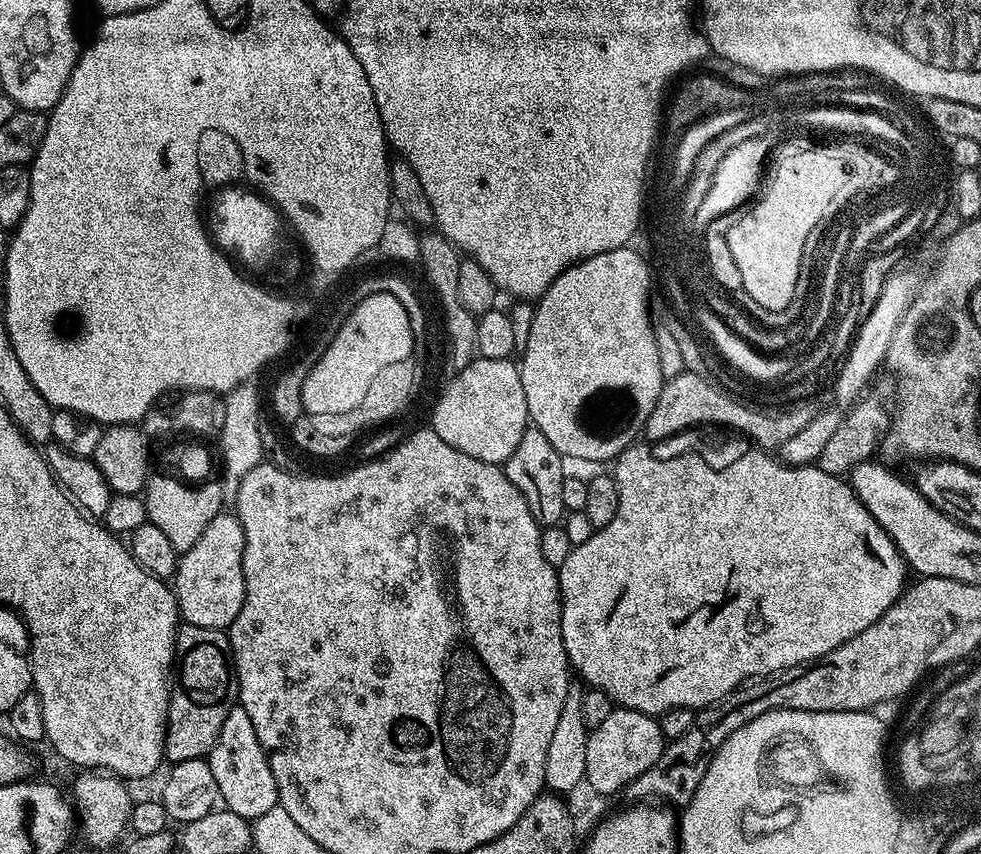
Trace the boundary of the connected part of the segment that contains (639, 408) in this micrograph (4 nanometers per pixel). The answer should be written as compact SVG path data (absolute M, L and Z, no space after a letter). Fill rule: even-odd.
M625 246L618 250L606 250L606 254L594 254L587 256L576 264L571 264L535 301L535 312L531 323L530 338L528 338L526 350L519 357L520 377L522 378L522 394L526 394L526 406L528 407L528 419L546 438L550 446L558 450L561 456L572 460L608 460L615 461L616 457L633 444L643 433L646 418L650 418L650 410L654 410L654 402L658 402L658 394L664 388L665 378L662 374L662 366L658 366L658 346L656 334L652 329L653 317L648 317L648 287L651 286L654 276L650 271L649 261L645 260L631 246Z

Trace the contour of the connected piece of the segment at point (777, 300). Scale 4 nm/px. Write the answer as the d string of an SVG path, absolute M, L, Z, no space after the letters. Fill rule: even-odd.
M814 142L809 143L800 154L790 144L777 147L774 158L780 162L771 163L770 175L758 199L733 228L727 229L728 249L739 264L738 273L742 274L742 282L748 284L749 291L766 308L780 308L788 303L804 236L828 206L842 201L838 193L844 184L842 166L848 166L849 162L850 166L855 166L856 163L834 158L832 151L831 147L819 148Z

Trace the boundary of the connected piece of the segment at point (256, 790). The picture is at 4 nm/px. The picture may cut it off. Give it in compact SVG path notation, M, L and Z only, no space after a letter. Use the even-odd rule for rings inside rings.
M237 706L230 710L230 714L226 714L218 742L214 742L206 759L214 772L219 799L227 811L238 814L246 821L255 822L262 814L266 814L266 810L277 807L278 790L270 770L268 754L258 742L258 734L254 734L254 722L250 722L250 714L246 714L244 708Z

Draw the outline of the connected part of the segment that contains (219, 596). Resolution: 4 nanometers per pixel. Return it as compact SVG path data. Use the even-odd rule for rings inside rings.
M221 510L202 530L202 535L190 550L177 559L174 591L176 605L183 623L206 626L210 630L227 630L238 618L246 594L246 582L242 574L242 550L244 535L240 519L231 511Z

